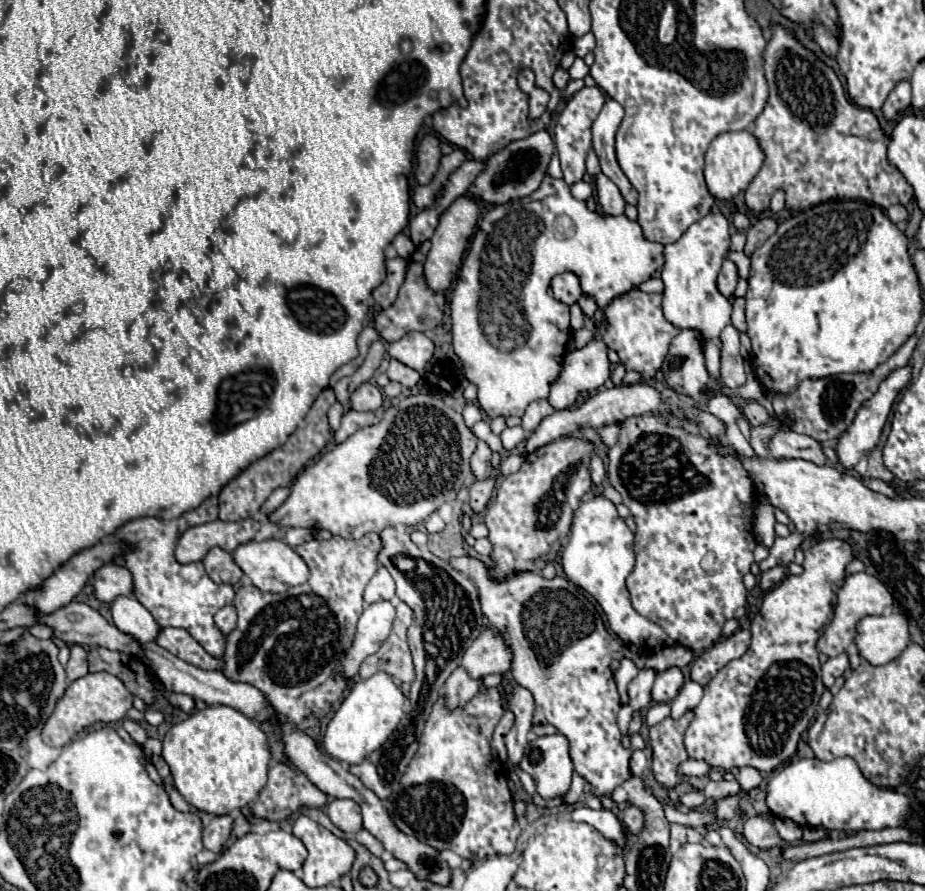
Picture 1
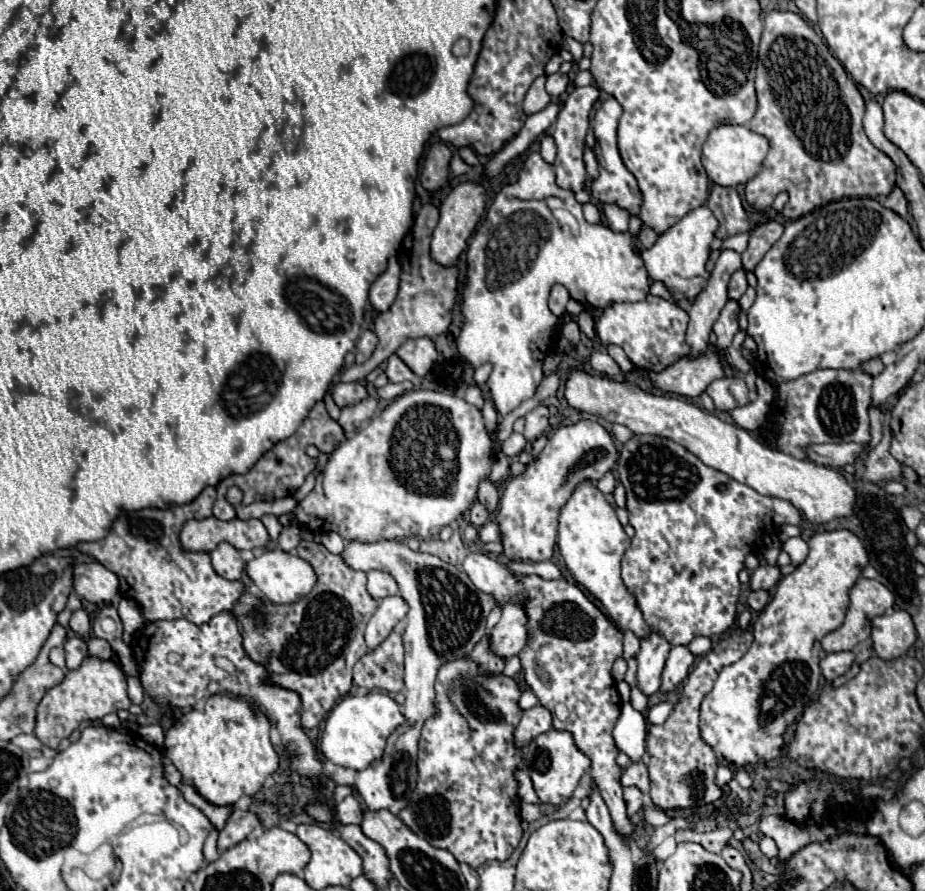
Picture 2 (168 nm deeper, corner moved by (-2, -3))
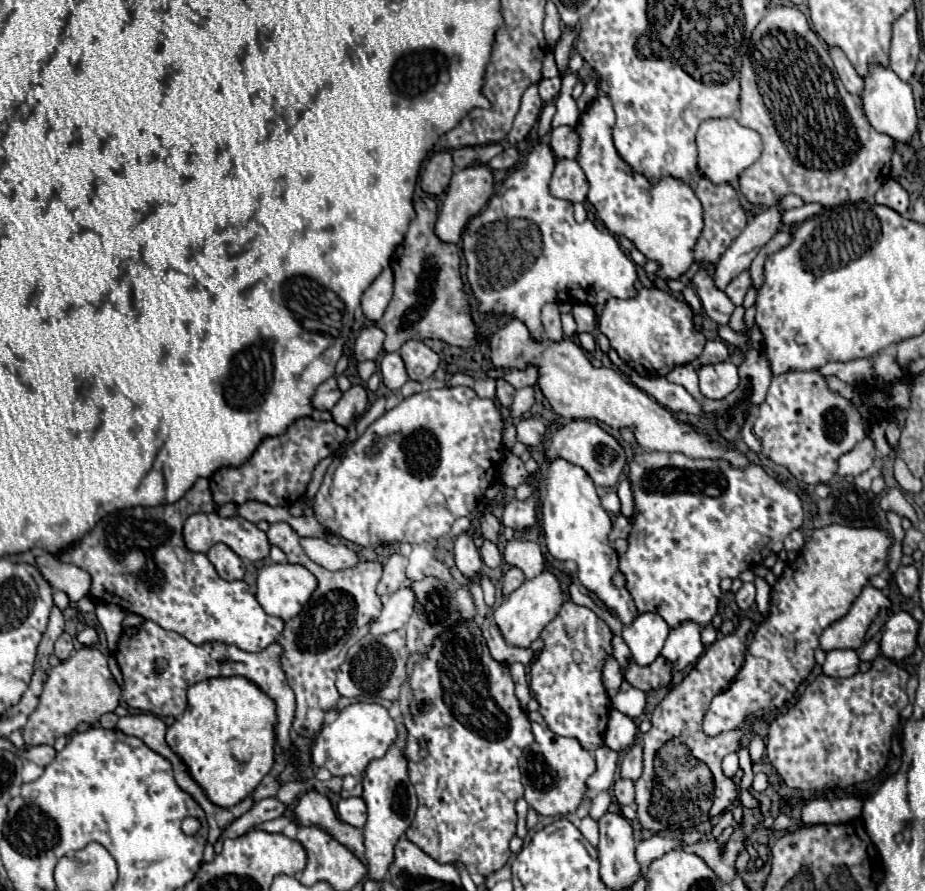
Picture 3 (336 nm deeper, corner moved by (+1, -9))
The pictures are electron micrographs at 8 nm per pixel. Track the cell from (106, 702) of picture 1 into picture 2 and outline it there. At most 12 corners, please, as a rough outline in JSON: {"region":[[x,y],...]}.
{"region":[[86,657],[38,705],[36,737],[58,749],[84,721],[128,709],[114,661]]}

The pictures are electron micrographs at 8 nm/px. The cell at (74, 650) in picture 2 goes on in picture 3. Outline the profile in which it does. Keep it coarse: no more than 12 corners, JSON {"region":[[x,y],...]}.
{"region":[[67,633],[55,641],[55,655],[69,659],[73,641]]}

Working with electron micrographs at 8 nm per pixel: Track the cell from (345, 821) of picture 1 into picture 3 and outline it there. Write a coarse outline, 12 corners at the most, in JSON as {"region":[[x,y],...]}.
{"region":[[347,797],[337,803],[343,823],[361,829],[367,809],[361,797]]}

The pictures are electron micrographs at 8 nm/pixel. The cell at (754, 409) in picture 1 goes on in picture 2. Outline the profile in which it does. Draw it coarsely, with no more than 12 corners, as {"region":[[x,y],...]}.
{"region":[[742,377],[708,385],[716,409],[732,411],[750,403]]}

